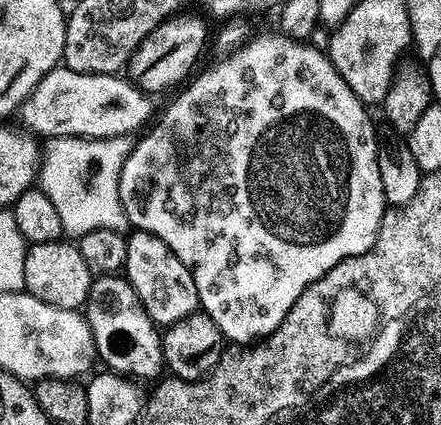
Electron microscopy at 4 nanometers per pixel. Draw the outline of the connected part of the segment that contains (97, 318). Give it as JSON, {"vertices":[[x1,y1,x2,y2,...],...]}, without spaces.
{"vertices":[[101,276,91,283,90,296,87,298,85,317,93,332,95,350,98,359,105,362,112,373,120,374,138,381,158,379,165,368,163,360,163,344,160,329,155,326,151,317,144,312,139,297,130,282,121,276]]}

